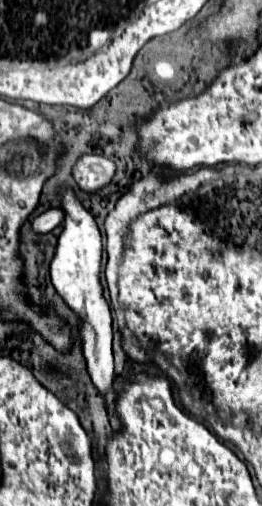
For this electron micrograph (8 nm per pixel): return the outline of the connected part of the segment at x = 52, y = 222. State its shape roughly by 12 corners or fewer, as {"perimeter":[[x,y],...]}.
{"perimeter":[[51,208],[33,220],[33,230],[45,234],[65,220],[61,208]]}

